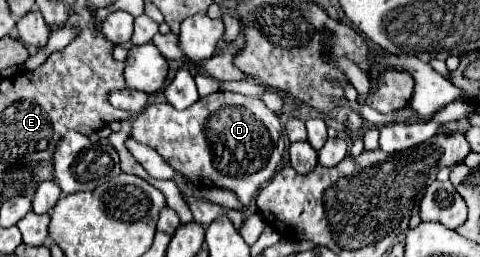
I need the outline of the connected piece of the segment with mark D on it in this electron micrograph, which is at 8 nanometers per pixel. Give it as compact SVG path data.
M217 91L209 97L201 97L191 107L177 111L169 103L147 105L133 121L133 139L153 147L175 171L187 181L199 187L223 187L233 191L243 205L249 205L255 193L275 175L283 157L283 127L279 115L275 115L261 99L251 99L239 93Z

